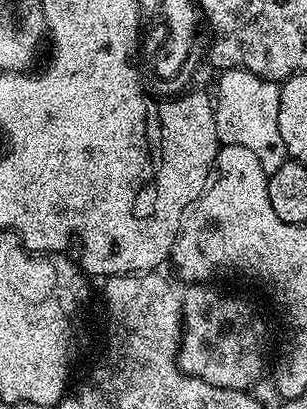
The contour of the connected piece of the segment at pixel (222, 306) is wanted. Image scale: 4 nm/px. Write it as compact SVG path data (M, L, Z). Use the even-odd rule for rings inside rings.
M209 283L186 284L182 293L182 341L178 344L178 367L189 376L200 378L217 388L250 390L266 364L266 324L246 300L229 296Z

